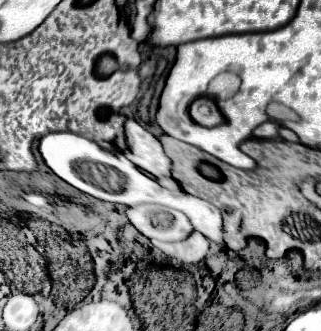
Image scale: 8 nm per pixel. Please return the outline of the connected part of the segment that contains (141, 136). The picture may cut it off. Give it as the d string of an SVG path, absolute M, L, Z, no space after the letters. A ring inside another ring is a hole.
M127 120L127 124L125 124L125 140L127 140L127 146L131 150L129 160L133 164L137 164L139 170L147 172L153 178L171 176L171 160L163 152L163 146L139 122Z

